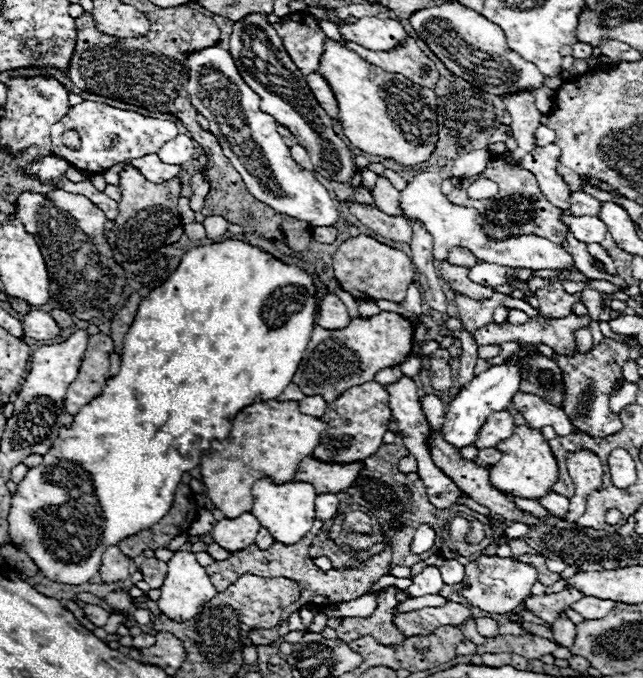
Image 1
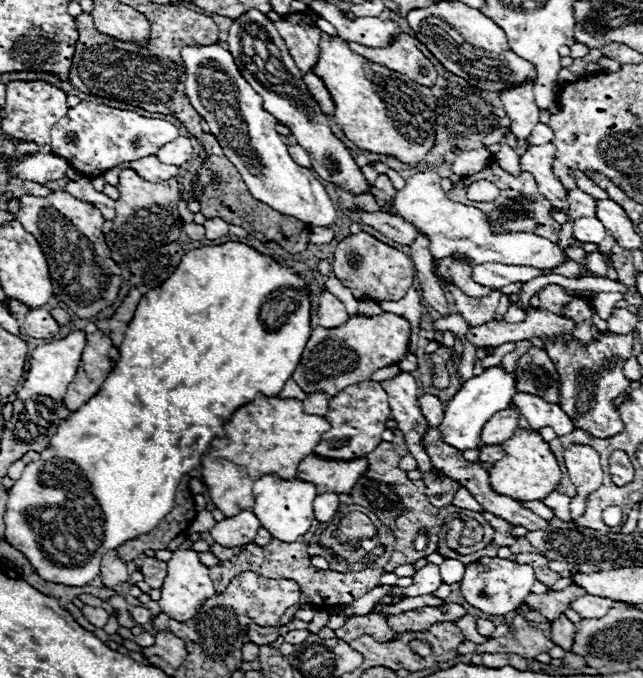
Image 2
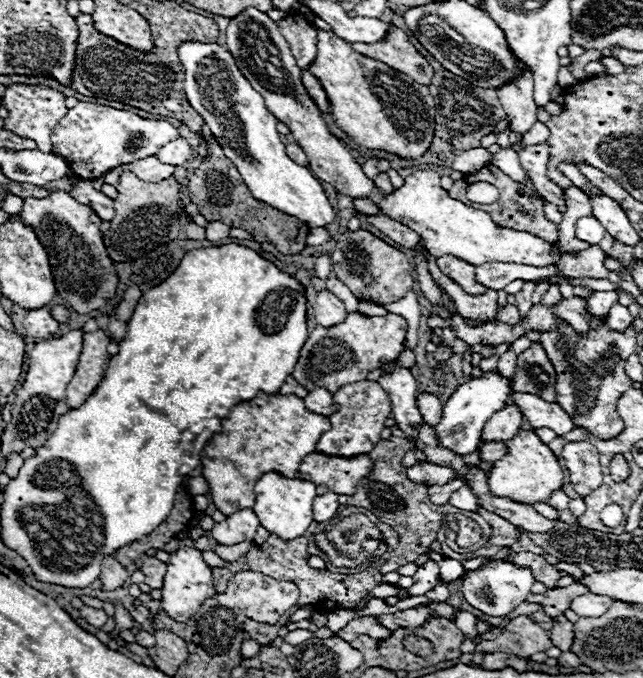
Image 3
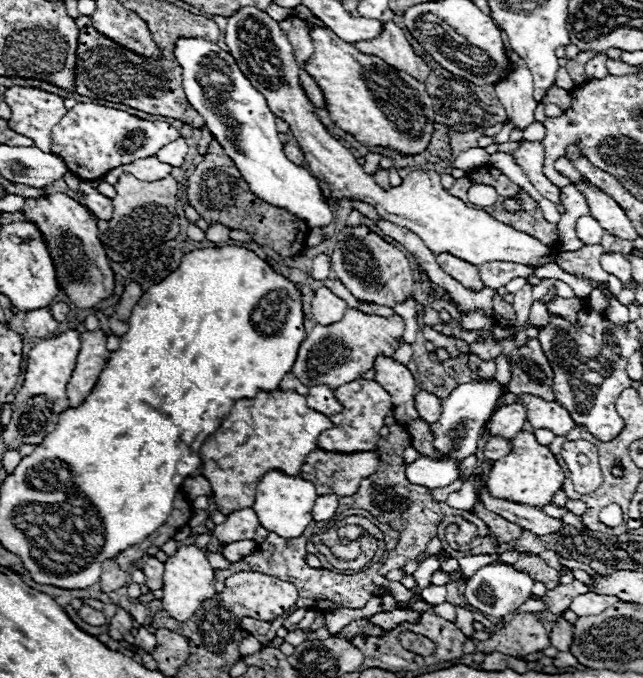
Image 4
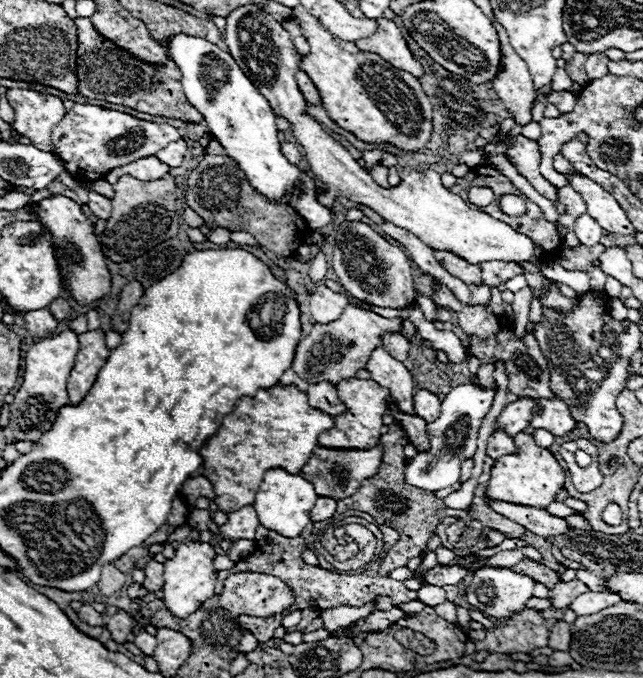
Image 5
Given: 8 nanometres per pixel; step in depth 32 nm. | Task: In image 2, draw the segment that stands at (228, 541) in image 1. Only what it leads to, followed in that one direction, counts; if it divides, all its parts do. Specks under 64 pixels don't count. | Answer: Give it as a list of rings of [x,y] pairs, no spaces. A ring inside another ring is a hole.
[[[244,510],[238,516],[216,522],[216,526],[210,530],[210,534],[212,534],[214,542],[218,542],[224,548],[238,548],[238,546],[252,544],[258,528],[260,528],[258,518],[250,510]]]

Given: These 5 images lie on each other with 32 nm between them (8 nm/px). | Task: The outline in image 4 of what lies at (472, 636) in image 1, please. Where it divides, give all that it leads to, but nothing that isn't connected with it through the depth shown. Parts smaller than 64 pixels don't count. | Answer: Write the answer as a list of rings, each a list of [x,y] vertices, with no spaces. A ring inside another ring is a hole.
[[[460,606],[456,608],[456,622],[454,622],[454,624],[456,624],[468,638],[472,638],[472,634],[476,632],[476,630],[474,630],[474,622],[476,622],[476,620],[474,620],[472,612],[468,612],[468,610],[464,610],[464,608]]]

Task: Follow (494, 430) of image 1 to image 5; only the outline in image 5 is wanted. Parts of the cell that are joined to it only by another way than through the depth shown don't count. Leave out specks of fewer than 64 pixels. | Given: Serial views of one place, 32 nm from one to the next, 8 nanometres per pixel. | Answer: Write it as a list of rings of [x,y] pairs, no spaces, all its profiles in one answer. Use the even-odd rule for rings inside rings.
[[[518,398],[516,402],[508,404],[500,416],[496,418],[496,430],[504,430],[508,436],[516,436],[518,432],[522,432],[528,424],[530,424],[530,418],[532,418],[532,402],[526,400],[526,398]]]

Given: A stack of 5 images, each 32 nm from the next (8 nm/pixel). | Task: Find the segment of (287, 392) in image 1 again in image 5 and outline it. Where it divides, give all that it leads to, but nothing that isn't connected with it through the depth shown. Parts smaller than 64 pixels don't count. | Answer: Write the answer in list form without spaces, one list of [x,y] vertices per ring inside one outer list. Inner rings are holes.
[[[291,368],[288,369],[280,378],[280,383],[284,386],[295,385],[301,392],[307,392],[309,384],[304,382]]]

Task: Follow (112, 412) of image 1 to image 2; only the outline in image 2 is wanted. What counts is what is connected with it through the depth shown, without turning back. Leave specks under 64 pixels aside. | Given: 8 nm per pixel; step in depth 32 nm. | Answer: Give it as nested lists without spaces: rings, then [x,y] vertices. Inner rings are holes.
[[[224,242],[214,246],[202,246],[186,252],[182,256],[182,262],[178,264],[176,272],[170,274],[170,278],[158,286],[152,288],[148,294],[142,296],[132,324],[128,326],[126,338],[120,348],[120,360],[118,370],[110,372],[106,382],[102,384],[102,390],[86,402],[80,410],[70,414],[68,422],[62,422],[58,428],[58,434],[52,438],[50,446],[40,454],[38,462],[32,462],[24,468],[22,478],[14,482],[12,490],[8,490],[8,508],[6,508],[6,542],[14,546],[16,550],[24,552],[26,558],[36,568],[36,574],[44,580],[66,584],[66,586],[86,586],[92,578],[100,574],[100,562],[102,556],[110,548],[118,548],[122,542],[144,534],[152,530],[174,506],[174,494],[184,474],[200,466],[200,458],[208,444],[218,438],[226,436],[224,424],[230,420],[230,416],[244,404],[250,404],[258,394],[264,394],[266,398],[274,398],[280,394],[284,384],[292,378],[298,360],[304,352],[304,346],[310,338],[310,288],[308,280],[300,274],[296,274],[292,268],[280,266],[276,260],[272,260],[266,254],[260,254],[256,248],[250,248],[242,242]]]

